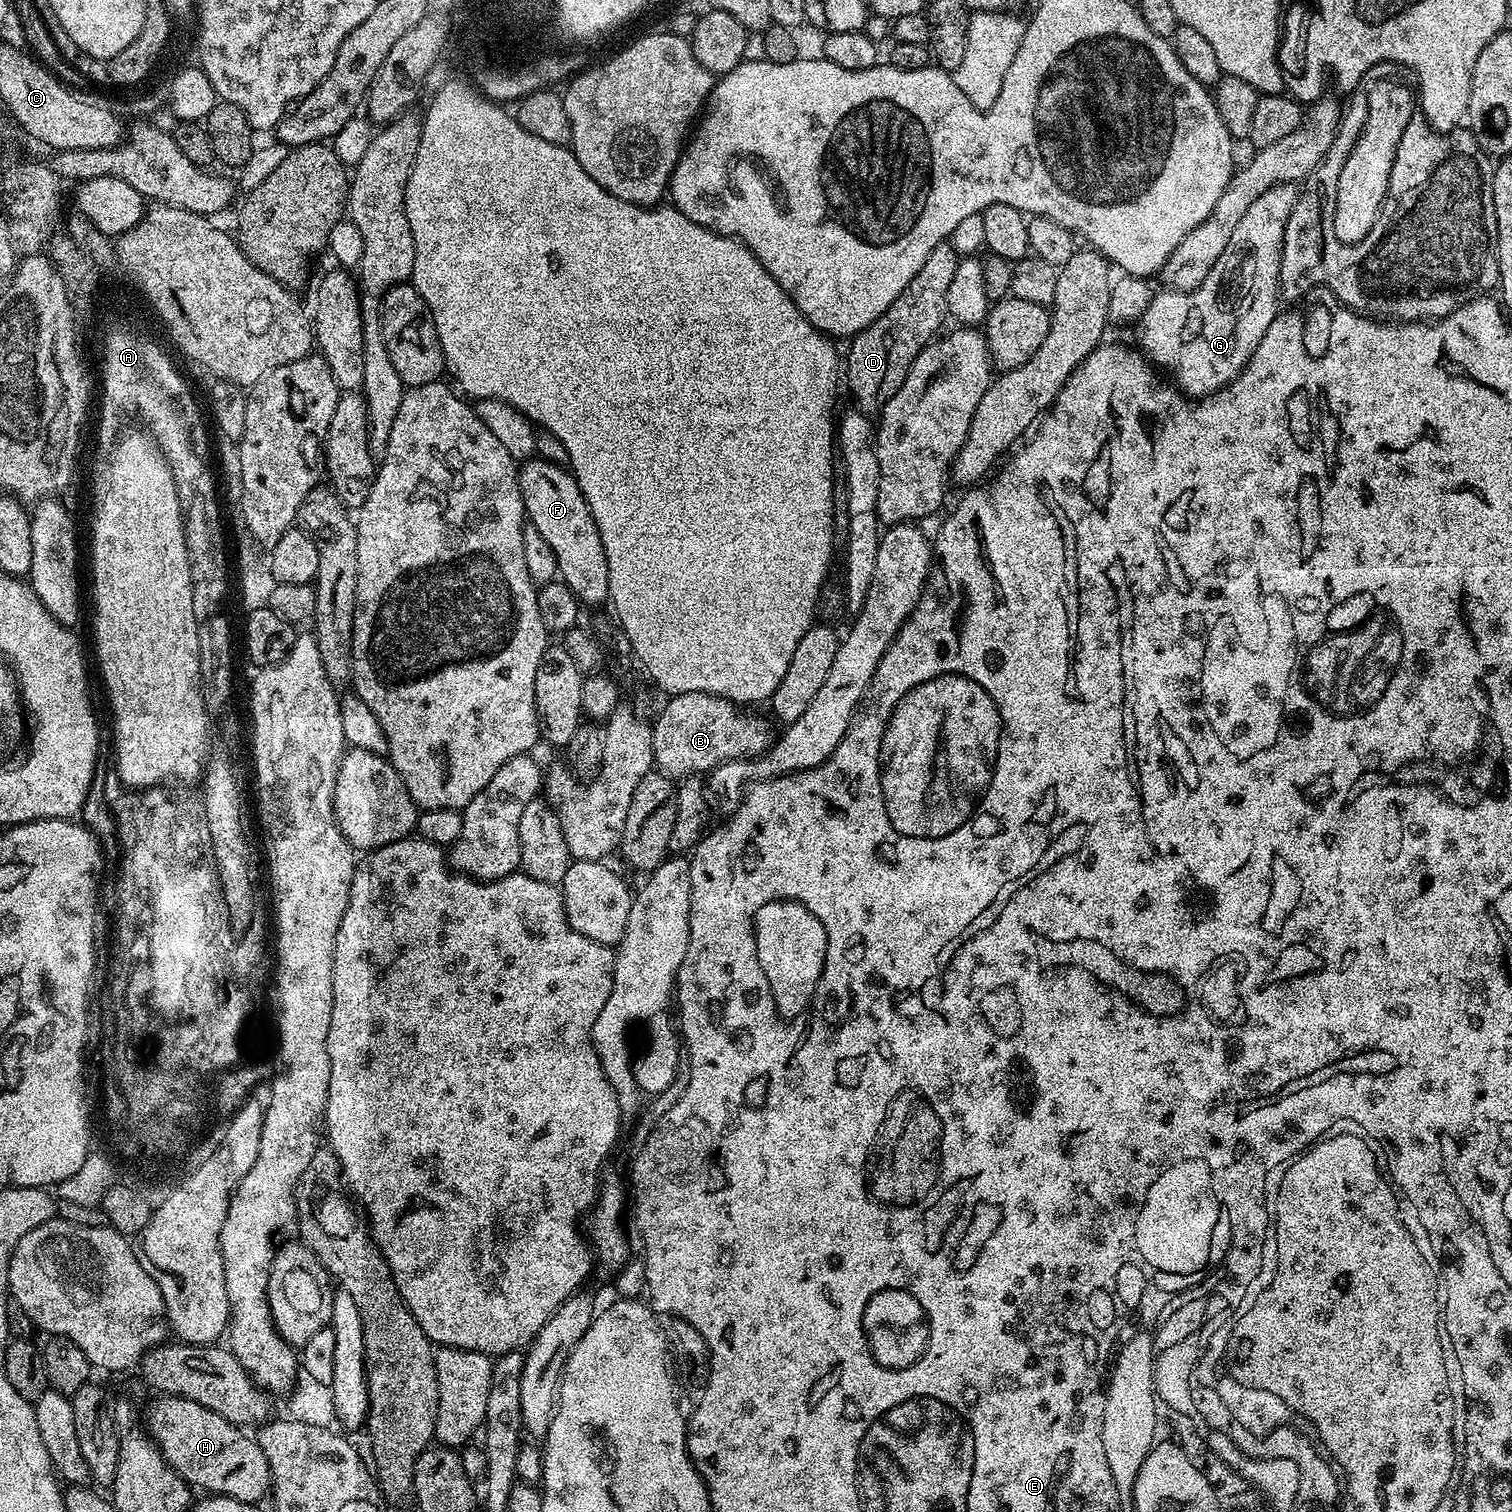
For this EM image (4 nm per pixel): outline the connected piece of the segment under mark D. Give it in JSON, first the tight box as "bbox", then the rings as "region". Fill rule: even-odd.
{"bbox":[846,242,961,414],"region":[[[945,242],[930,250],[930,258],[910,278],[906,290],[894,298],[894,302],[873,324],[862,329],[857,336],[851,337],[846,356],[846,388],[852,391],[856,399],[855,407],[865,414],[879,414],[884,404],[898,394],[906,374],[926,345],[931,344],[941,331],[948,316],[946,293],[950,291],[950,281],[954,279],[954,270],[958,270],[961,257],[957,255],[951,243]]]}

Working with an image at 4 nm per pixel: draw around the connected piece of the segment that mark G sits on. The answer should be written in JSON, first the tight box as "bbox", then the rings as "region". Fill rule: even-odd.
{"bbox":[1139,184,1297,398],"region":[[[1290,184],[1266,190],[1242,214],[1242,222],[1234,226],[1230,242],[1212,263],[1202,286],[1193,292],[1157,291],[1141,314],[1139,347],[1157,369],[1169,372],[1175,387],[1185,396],[1203,398],[1225,388],[1244,369],[1258,342],[1262,342],[1262,334],[1274,322],[1282,238],[1297,195]]]}

